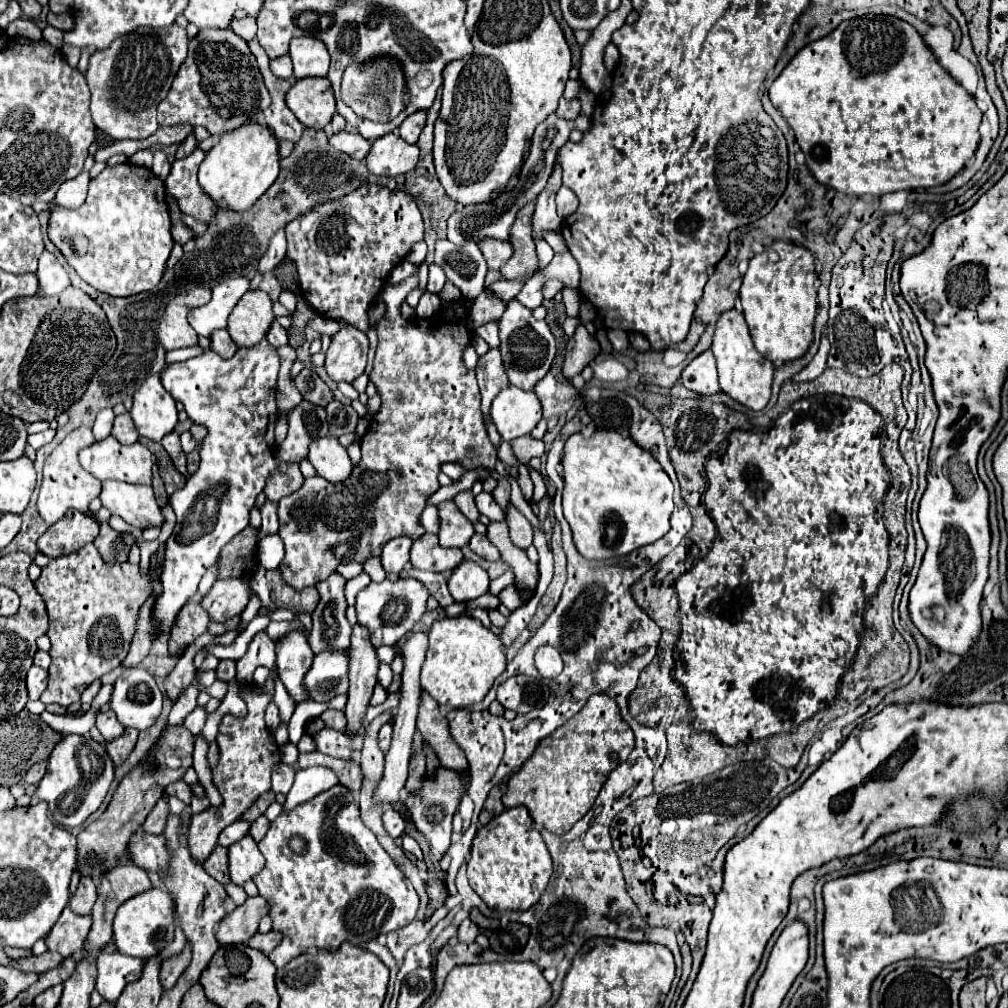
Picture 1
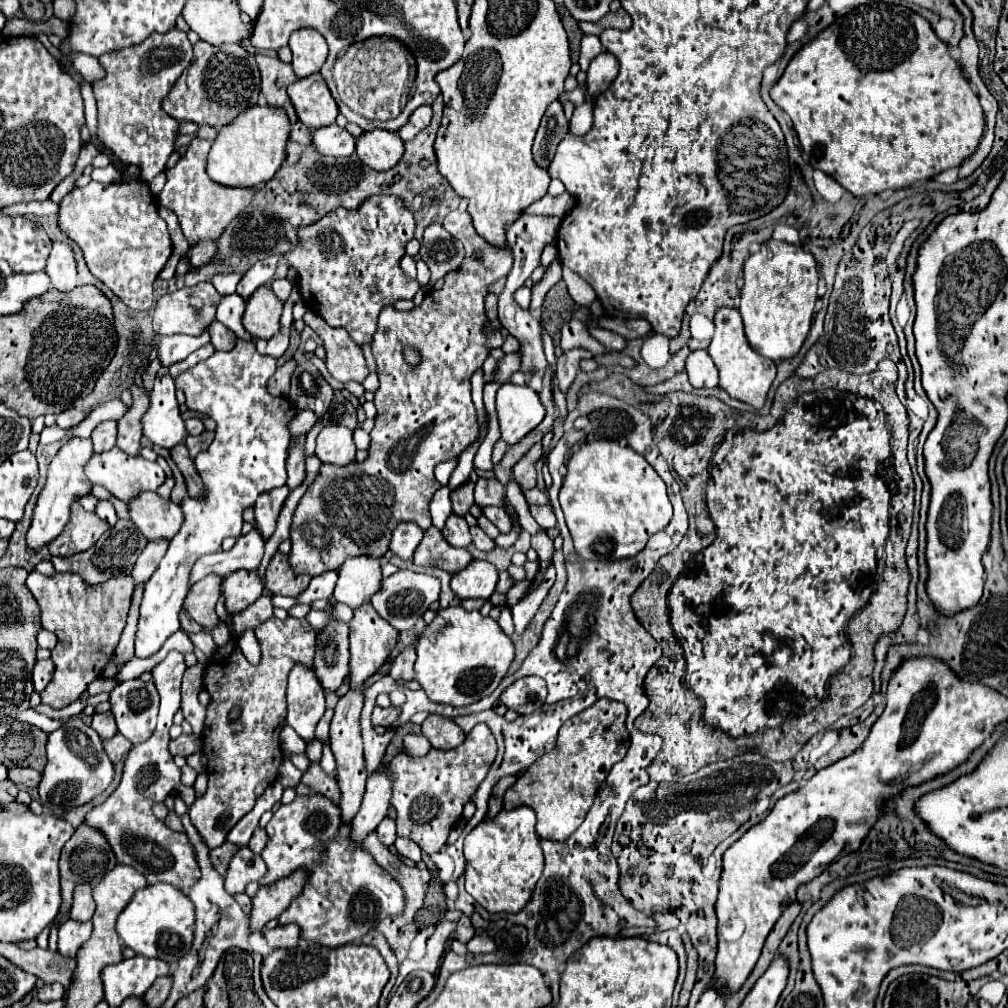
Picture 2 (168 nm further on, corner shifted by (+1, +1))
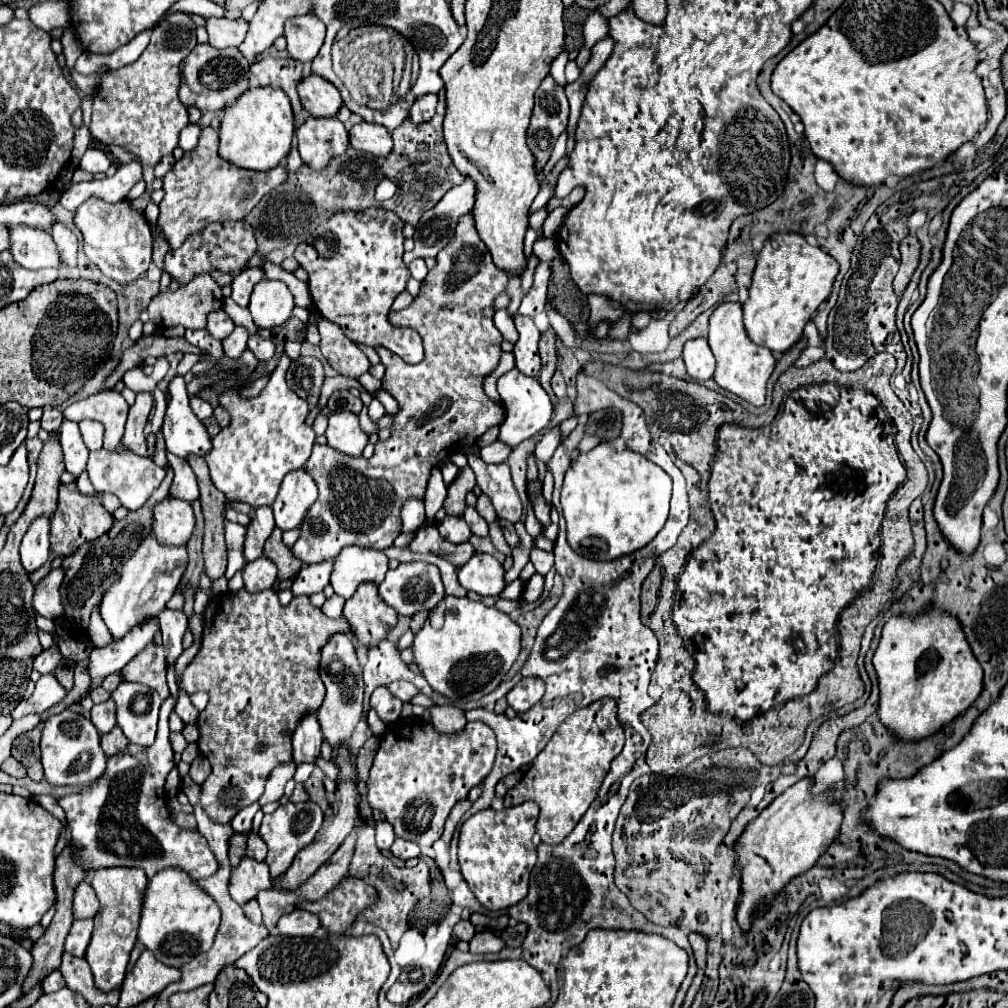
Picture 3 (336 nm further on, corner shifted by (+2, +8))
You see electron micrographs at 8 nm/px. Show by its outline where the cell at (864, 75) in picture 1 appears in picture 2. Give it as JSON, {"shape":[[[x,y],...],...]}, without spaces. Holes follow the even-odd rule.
{"shape":[[[884,2],[866,4],[842,18],[836,18],[834,24],[830,24],[826,30],[822,30],[814,40],[804,44],[794,54],[794,58],[786,66],[782,78],[770,90],[770,96],[792,118],[802,152],[806,154],[810,166],[832,176],[840,186],[844,186],[854,196],[882,194],[884,190],[908,188],[916,180],[930,180],[948,168],[958,168],[966,158],[972,156],[972,152],[978,146],[982,132],[984,132],[984,112],[982,112],[982,106],[978,104],[978,96],[972,92],[968,80],[962,76],[958,62],[954,58],[950,58],[948,46],[942,40],[938,40],[938,36],[930,28],[928,20],[924,20],[922,16],[918,16],[916,12],[912,12],[910,8],[904,8],[900,4],[884,4]]]}

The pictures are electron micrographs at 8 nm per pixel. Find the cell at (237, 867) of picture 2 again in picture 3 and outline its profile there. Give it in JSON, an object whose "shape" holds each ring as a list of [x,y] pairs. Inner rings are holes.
{"shape":[[[245,857],[235,869],[233,869],[233,875],[231,875],[231,883],[229,883],[229,891],[231,891],[231,897],[239,903],[239,905],[245,905],[249,903],[251,899],[257,897],[259,891],[263,889],[271,889],[273,883],[271,883],[271,877],[269,877],[269,867],[267,863],[257,863],[255,859],[249,859]]]}

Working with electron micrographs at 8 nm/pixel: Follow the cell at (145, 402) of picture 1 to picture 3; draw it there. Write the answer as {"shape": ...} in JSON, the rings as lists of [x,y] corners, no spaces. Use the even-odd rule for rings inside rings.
{"shape":[[[175,377],[169,383],[167,395],[171,395],[167,415],[163,421],[167,451],[181,459],[187,459],[189,455],[205,457],[213,449],[211,437],[205,425],[191,411],[183,377]]]}

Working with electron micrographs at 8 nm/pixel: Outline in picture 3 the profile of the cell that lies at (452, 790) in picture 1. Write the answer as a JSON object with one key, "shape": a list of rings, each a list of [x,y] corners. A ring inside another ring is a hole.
{"shape":[[[425,719],[399,725],[395,731],[387,729],[381,737],[367,781],[369,807],[379,809],[385,815],[385,819],[393,825],[397,837],[415,841],[419,847],[431,847],[443,835],[443,825],[453,805],[461,799],[467,799],[469,791],[489,775],[495,761],[495,751],[495,735],[491,727],[481,721],[469,721],[463,731],[457,733],[439,733],[433,723]]]}

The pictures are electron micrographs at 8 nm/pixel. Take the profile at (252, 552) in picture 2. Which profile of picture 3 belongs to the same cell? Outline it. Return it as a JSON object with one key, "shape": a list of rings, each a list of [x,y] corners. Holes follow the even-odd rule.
{"shape":[[[149,533],[139,543],[139,547],[123,563],[117,581],[111,583],[111,587],[103,593],[99,603],[99,615],[115,641],[123,639],[135,625],[151,617],[157,617],[165,609],[167,601],[173,597],[181,581],[185,565],[187,555],[175,555],[173,547],[159,547],[153,533]]]}

